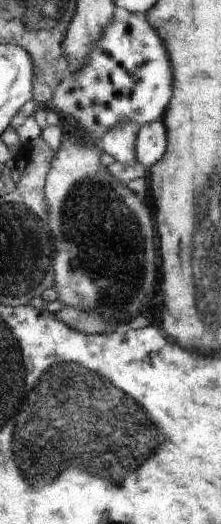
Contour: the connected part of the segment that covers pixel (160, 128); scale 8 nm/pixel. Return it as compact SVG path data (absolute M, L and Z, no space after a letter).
M162 119L141 125L136 138L136 160L149 170L165 154L167 142L166 126Z

